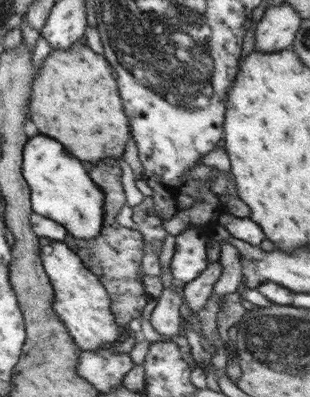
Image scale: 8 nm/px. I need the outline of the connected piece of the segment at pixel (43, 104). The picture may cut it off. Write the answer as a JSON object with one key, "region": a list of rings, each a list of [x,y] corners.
{"region":[[[76,41],[68,50],[53,50],[43,58],[34,86],[31,87],[29,112],[40,135],[52,137],[60,144],[68,144],[68,152],[90,165],[110,157],[118,159],[126,148],[126,140],[130,140],[130,122],[124,114],[118,84],[112,78],[107,57],[92,51],[80,41]]]}

